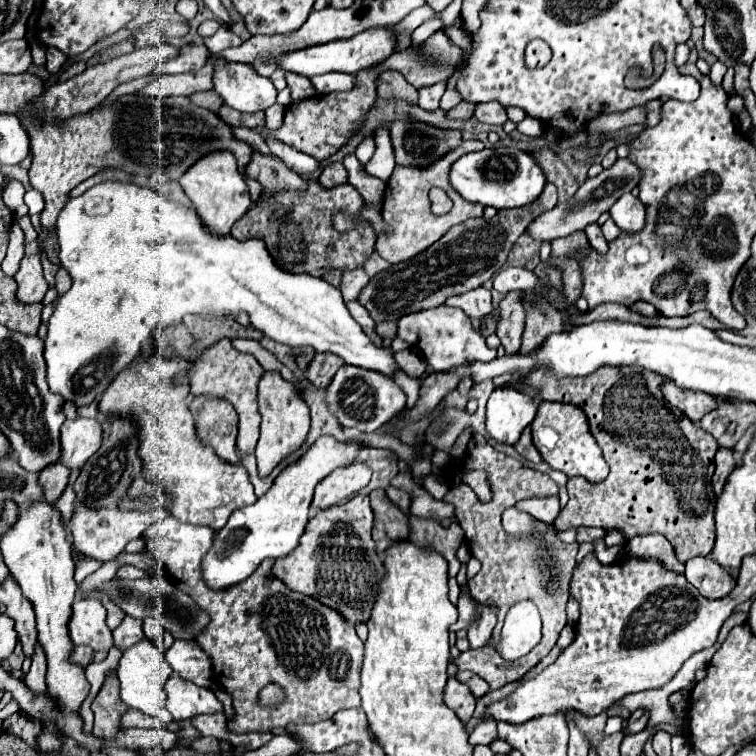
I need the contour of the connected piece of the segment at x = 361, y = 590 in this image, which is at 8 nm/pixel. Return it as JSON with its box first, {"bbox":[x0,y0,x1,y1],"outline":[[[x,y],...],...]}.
{"bbox":[273,494,381,624],"outline":[[[357,494],[345,504],[325,508],[309,520],[299,546],[275,562],[273,574],[295,592],[307,592],[331,608],[337,608],[349,624],[367,622],[373,596],[377,594],[377,580],[381,580],[381,558],[371,540],[371,526],[373,512],[369,496]]]}

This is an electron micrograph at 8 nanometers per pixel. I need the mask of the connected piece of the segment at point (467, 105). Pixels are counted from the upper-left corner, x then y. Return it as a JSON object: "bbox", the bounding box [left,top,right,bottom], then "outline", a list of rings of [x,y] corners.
{"bbox":[449,102,475,118],"outline":[[[459,102],[453,110],[449,110],[449,116],[453,118],[471,118],[475,112],[475,102]]]}

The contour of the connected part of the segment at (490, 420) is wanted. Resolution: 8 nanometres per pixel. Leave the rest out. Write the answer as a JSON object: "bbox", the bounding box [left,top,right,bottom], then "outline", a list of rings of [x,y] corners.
{"bbox":[487,388,537,444],"outline":[[[497,388],[487,402],[487,434],[501,444],[515,444],[521,432],[533,422],[537,406],[531,396],[517,392],[515,388]]]}

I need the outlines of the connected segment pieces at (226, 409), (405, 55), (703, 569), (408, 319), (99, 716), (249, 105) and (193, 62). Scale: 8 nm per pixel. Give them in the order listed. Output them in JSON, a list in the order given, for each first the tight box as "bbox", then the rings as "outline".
[{"bbox":[191,398,237,464],"outline":[[[195,398],[191,402],[191,414],[195,418],[197,438],[211,446],[215,454],[229,462],[237,464],[237,412],[227,400],[207,400],[207,398]]]},{"bbox":[383,30,463,88],"outline":[[[437,30],[417,48],[413,46],[403,52],[391,54],[385,60],[383,68],[399,70],[401,74],[405,74],[409,84],[413,84],[415,88],[423,88],[447,80],[449,74],[453,74],[455,68],[463,64],[461,58],[461,48],[455,46],[443,30]]]},{"bbox":[685,558,735,600],"outline":[[[709,558],[689,560],[689,564],[685,564],[685,576],[705,598],[711,600],[725,598],[735,588],[735,578]]]},{"bbox":[397,306,497,370],"outline":[[[435,306],[403,316],[397,324],[397,338],[415,346],[433,370],[449,370],[469,360],[491,360],[497,356],[497,350],[487,348],[485,340],[473,328],[471,318],[465,316],[465,312],[459,308],[449,306]]]},{"bbox":[93,678,127,736],"outline":[[[117,678],[105,680],[101,692],[93,700],[93,712],[95,712],[95,736],[115,736],[119,730],[119,718],[127,710],[127,706],[119,698],[119,684]]]},{"bbox":[213,58,277,112],"outline":[[[225,58],[215,62],[213,88],[227,106],[239,112],[257,112],[275,104],[277,88],[271,78],[259,76],[249,64],[229,64]]]},{"bbox":[155,44,207,74],"outline":[[[193,44],[193,48],[181,48],[181,54],[175,60],[159,64],[155,74],[181,74],[181,72],[197,72],[207,64],[207,48],[205,44]]]}]

